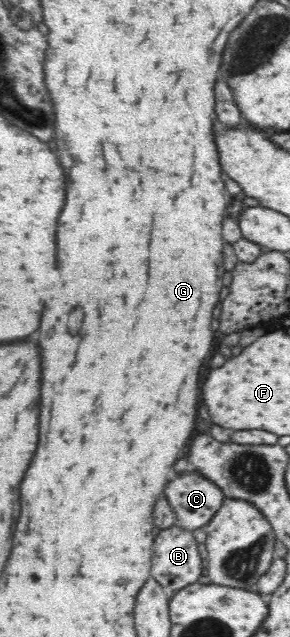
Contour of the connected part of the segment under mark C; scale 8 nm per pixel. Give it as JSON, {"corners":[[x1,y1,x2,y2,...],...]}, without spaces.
{"corners":[[197,472,171,480,165,488,165,496,175,511,176,525,188,531,204,527,225,500,221,488]]}

